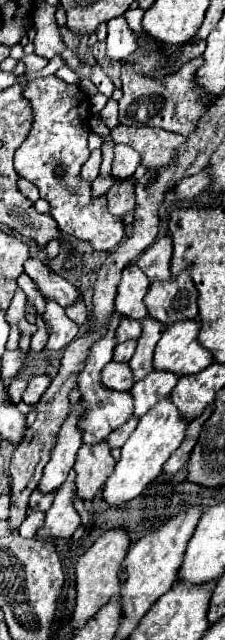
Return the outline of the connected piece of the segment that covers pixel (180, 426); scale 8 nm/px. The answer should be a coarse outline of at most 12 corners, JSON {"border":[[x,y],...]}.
{"border":[[170,396],[146,412],[102,488],[136,498],[182,444],[190,420]]}

